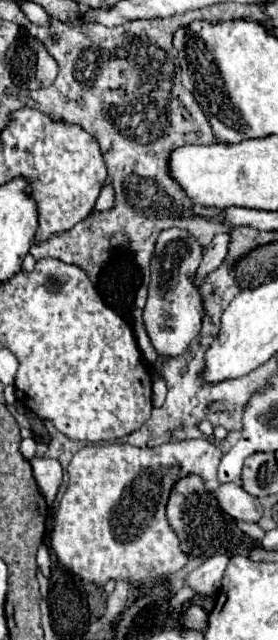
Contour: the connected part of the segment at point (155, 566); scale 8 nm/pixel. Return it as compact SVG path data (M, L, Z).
M208 437L166 443L152 449L140 449L128 443L104 443L80 449L68 465L68 489L56 511L50 535L50 543L60 565L100 587L104 587L108 579L130 579L134 583L132 595L138 593L140 585L180 571L190 561L190 555L180 549L176 533L164 517L168 493L178 479L190 473L200 475L204 481L216 479L216 465L220 459L220 447Z

